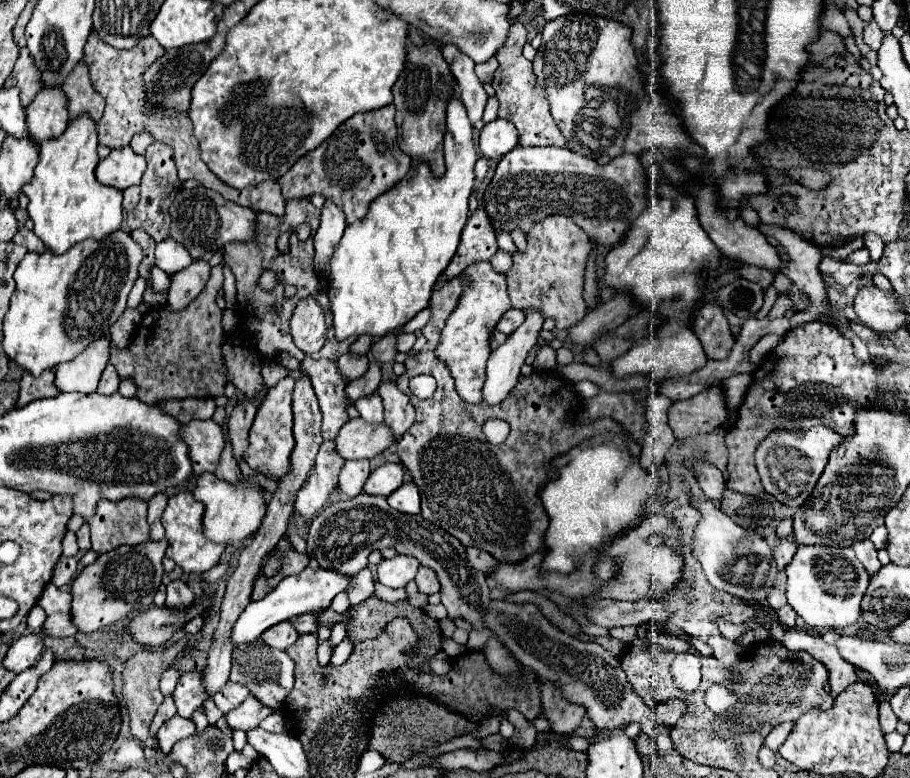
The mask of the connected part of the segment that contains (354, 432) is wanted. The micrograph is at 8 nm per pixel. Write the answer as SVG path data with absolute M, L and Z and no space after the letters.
M349 419L337 439L335 447L343 459L373 459L393 443L393 433L381 423L371 425L363 419Z

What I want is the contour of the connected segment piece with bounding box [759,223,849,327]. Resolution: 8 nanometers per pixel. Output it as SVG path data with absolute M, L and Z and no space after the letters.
M759 225L759 229L765 233L767 241L771 245L775 245L779 251L781 251L781 259L783 259L783 265L781 265L781 273L785 273L793 283L795 287L801 289L801 293L807 293L807 309L803 311L797 311L793 317L791 317L791 327L797 327L797 325L803 325L807 321L813 321L813 319L819 319L821 315L833 315L833 321L837 327L849 327L849 319L845 315L845 311L839 307L839 305L833 305L827 301L827 285L823 281L823 275L819 273L819 261L821 261L821 251L809 243L807 239L795 235L793 231L789 229L783 229L783 227L771 227L771 225Z

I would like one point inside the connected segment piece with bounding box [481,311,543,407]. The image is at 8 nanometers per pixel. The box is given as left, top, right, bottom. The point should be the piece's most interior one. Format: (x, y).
(504, 366)

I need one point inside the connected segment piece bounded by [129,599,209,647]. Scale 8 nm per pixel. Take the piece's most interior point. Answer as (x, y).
(153, 627)

